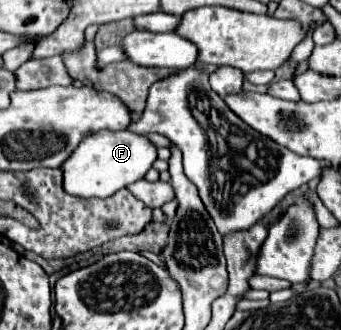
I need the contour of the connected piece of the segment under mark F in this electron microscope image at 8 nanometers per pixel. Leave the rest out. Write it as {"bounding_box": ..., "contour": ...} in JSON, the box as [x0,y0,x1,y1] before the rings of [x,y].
{"bounding_box":[61,131,157,199],"contour":[[[97,131],[85,137],[73,155],[61,165],[63,171],[63,189],[65,193],[81,199],[105,199],[115,191],[143,179],[157,159],[157,149],[143,135],[129,131]]]}

